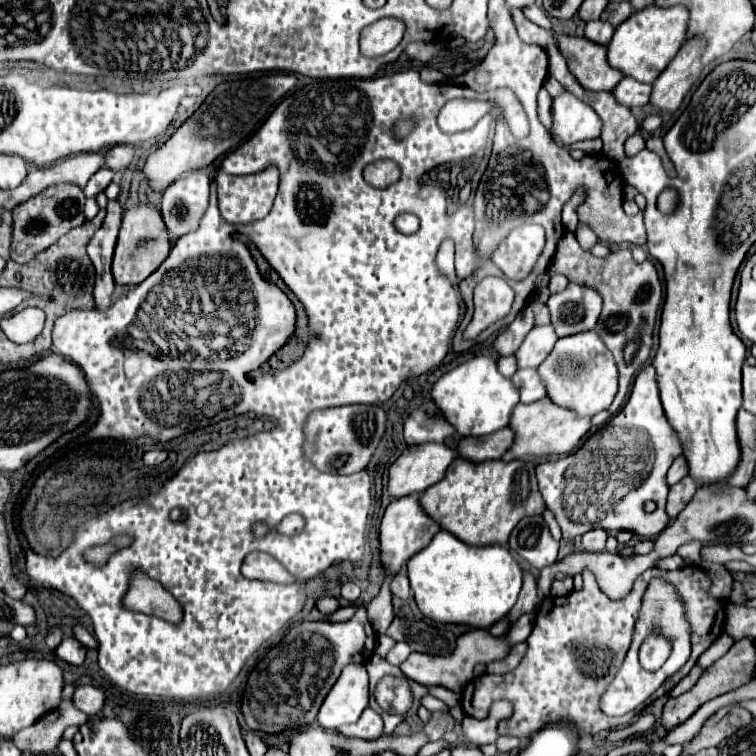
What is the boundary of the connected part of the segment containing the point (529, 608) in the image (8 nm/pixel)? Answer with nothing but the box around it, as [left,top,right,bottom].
[508,570,538,624]

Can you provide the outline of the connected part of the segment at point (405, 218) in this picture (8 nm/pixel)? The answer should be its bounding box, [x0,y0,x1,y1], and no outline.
[395,214,420,234]

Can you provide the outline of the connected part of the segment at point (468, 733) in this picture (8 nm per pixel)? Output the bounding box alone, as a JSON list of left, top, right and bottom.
[462,716,498,746]

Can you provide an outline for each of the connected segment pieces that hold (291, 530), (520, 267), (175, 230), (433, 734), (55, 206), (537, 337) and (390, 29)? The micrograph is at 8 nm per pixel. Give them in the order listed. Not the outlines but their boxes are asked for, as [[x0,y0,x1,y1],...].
[[278,514,304,536],[492,224,546,280],[160,170,210,238],[424,712,454,740],[10,186,86,264],[514,324,558,368],[360,18,404,58]]

